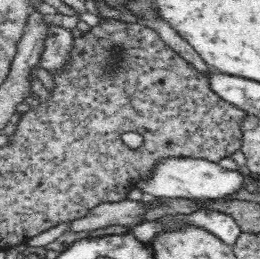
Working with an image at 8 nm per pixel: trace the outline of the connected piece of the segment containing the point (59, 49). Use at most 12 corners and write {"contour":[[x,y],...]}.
{"contour":[[50,23],[39,63],[51,72],[65,62],[73,37]]}

